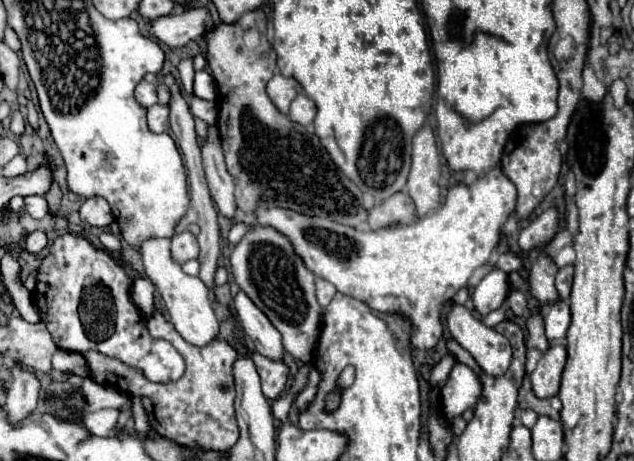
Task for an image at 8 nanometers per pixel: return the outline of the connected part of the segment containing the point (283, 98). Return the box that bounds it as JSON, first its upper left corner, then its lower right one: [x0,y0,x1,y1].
[268,74,300,114]

